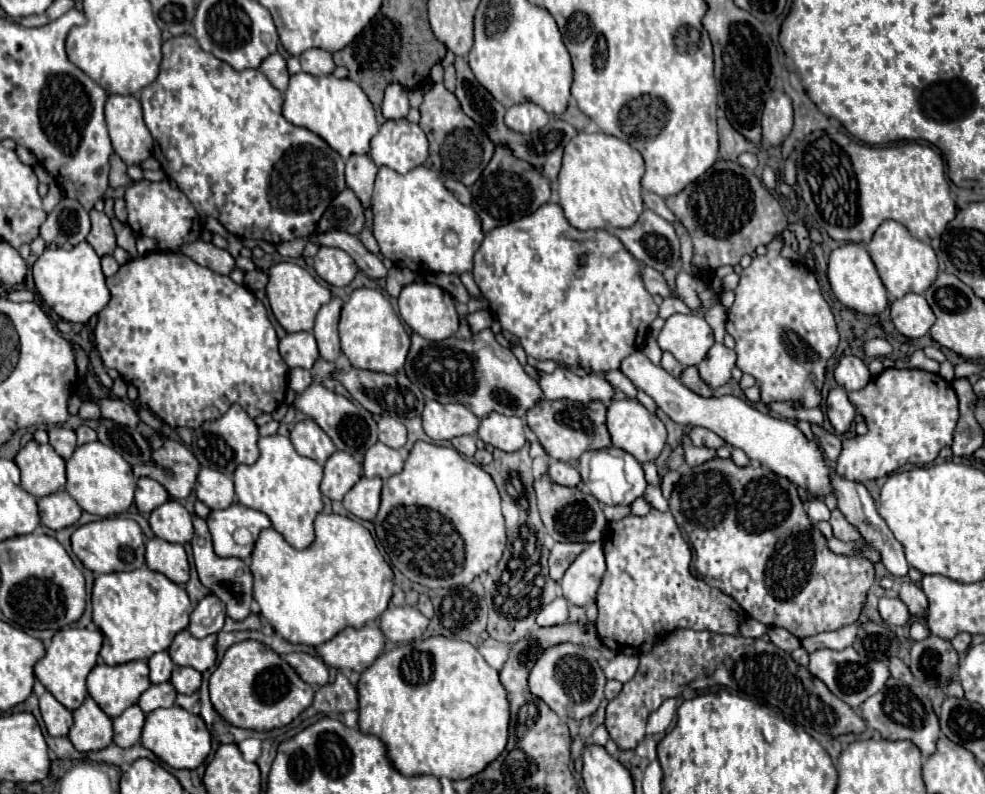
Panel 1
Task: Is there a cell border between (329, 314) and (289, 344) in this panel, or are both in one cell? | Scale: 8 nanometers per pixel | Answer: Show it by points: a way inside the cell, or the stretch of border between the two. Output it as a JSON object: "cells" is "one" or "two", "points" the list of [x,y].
{"cells":"two","points":[[312,331],[313,336],[315,336],[315,340],[317,341],[320,359]]}

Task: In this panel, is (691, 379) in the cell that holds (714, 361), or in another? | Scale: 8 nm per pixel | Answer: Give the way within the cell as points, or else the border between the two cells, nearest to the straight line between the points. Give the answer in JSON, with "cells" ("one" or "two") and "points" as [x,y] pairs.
{"cells":"two","points":[[697,367],[699,374],[701,375],[701,378],[714,391]]}

